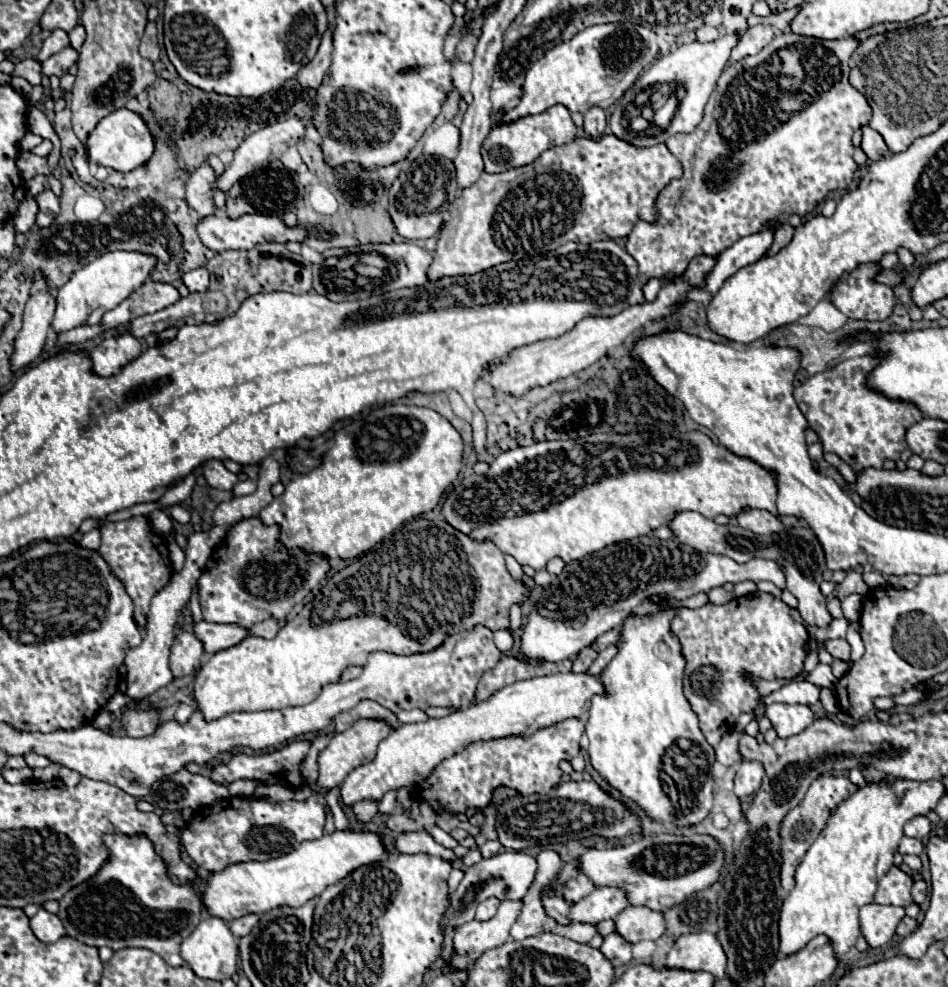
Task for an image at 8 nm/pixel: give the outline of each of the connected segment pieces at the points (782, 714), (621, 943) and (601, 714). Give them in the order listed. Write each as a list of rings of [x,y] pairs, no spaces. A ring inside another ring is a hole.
[[[772,703],[766,707],[766,717],[772,721],[778,737],[792,737],[802,733],[812,721],[814,713],[806,705],[788,705],[788,703]]]
[[[612,933],[604,939],[600,951],[618,967],[618,965],[626,965],[630,963],[632,957],[632,943],[628,943],[624,937],[620,937],[618,933]]]
[[[652,597],[652,601],[660,605],[660,609],[656,613],[624,619],[624,623],[620,627],[618,653],[612,657],[612,661],[600,673],[604,693],[592,697],[590,719],[586,723],[586,735],[590,741],[588,753],[590,753],[592,767],[614,789],[618,789],[628,799],[634,799],[654,821],[674,823],[674,825],[692,825],[692,823],[702,821],[712,809],[710,763],[714,761],[714,751],[706,743],[706,739],[698,727],[698,717],[690,709],[690,703],[686,701],[686,697],[682,693],[682,675],[684,675],[686,661],[680,651],[678,637],[670,631],[670,621],[676,617],[676,613],[680,613],[680,609],[674,607],[674,601],[664,601],[660,597]],[[670,747],[672,747],[672,757],[674,757],[674,761],[672,761],[674,769],[676,767],[700,767],[700,765],[704,765],[704,767],[692,769],[692,773],[688,773],[686,769],[682,773],[682,769],[680,769],[676,779],[672,779],[664,769],[664,755]]]

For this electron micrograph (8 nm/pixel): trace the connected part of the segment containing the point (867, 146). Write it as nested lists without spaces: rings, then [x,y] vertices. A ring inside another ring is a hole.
[[[864,127],[864,135],[862,135],[862,149],[864,153],[868,155],[870,161],[876,161],[884,155],[888,155],[888,147],[884,145],[884,139],[880,137],[880,133],[876,133],[874,129],[870,127]]]

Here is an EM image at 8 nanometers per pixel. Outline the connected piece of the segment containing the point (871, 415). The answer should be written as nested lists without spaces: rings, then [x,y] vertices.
[[[870,355],[848,359],[810,377],[794,389],[794,399],[808,419],[808,425],[818,433],[822,451],[840,455],[856,473],[866,467],[880,469],[886,459],[898,461],[900,453],[908,447],[906,429],[922,419],[922,413],[914,405],[886,399],[884,395],[868,389],[864,381],[876,365],[878,359]]]

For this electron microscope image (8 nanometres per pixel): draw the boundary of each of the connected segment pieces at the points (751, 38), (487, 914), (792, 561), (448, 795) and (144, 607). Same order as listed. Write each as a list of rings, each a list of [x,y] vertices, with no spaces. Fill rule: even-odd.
[[[762,25],[762,27],[748,29],[748,31],[742,35],[738,47],[734,49],[734,57],[736,57],[736,59],[742,59],[742,57],[746,57],[746,55],[756,55],[762,47],[766,47],[766,45],[770,43],[772,37],[774,37],[774,33],[772,33],[770,27],[764,27],[764,25]]]
[[[492,897],[490,901],[482,901],[482,903],[478,905],[478,909],[476,909],[476,917],[474,917],[474,919],[478,919],[478,921],[486,921],[486,919],[494,917],[498,905],[500,905],[500,901],[498,901],[496,897]]]
[[[680,511],[672,517],[668,523],[674,539],[684,545],[692,545],[698,551],[706,553],[718,553],[734,559],[736,563],[746,563],[752,557],[766,557],[774,559],[784,567],[786,573],[786,587],[796,595],[798,611],[802,613],[804,621],[816,627],[828,627],[832,621],[832,615],[826,609],[826,597],[820,593],[822,583],[822,571],[824,565],[824,551],[816,539],[816,535],[808,527],[790,527],[788,533],[774,533],[774,535],[754,535],[740,525],[716,525],[712,519],[702,517],[696,511]]]
[[[566,719],[566,721],[560,721],[552,727],[540,729],[530,737],[504,737],[504,739],[472,743],[472,745],[468,745],[468,749],[464,749],[456,757],[442,761],[432,771],[432,775],[424,783],[418,785],[420,799],[428,801],[434,811],[440,811],[440,807],[442,807],[444,811],[450,811],[450,813],[466,813],[468,809],[484,809],[492,799],[492,791],[496,787],[502,787],[502,785],[516,789],[524,797],[534,795],[534,793],[548,793],[550,789],[554,789],[560,783],[560,777],[562,777],[562,769],[558,767],[558,763],[562,759],[570,761],[572,757],[578,755],[582,733],[584,733],[584,723],[580,719]]]
[[[132,517],[128,521],[104,523],[100,531],[102,531],[102,545],[98,553],[110,565],[112,573],[124,583],[128,595],[134,601],[134,619],[140,627],[144,627],[152,595],[156,595],[172,575],[166,539],[152,531],[146,517]]]

